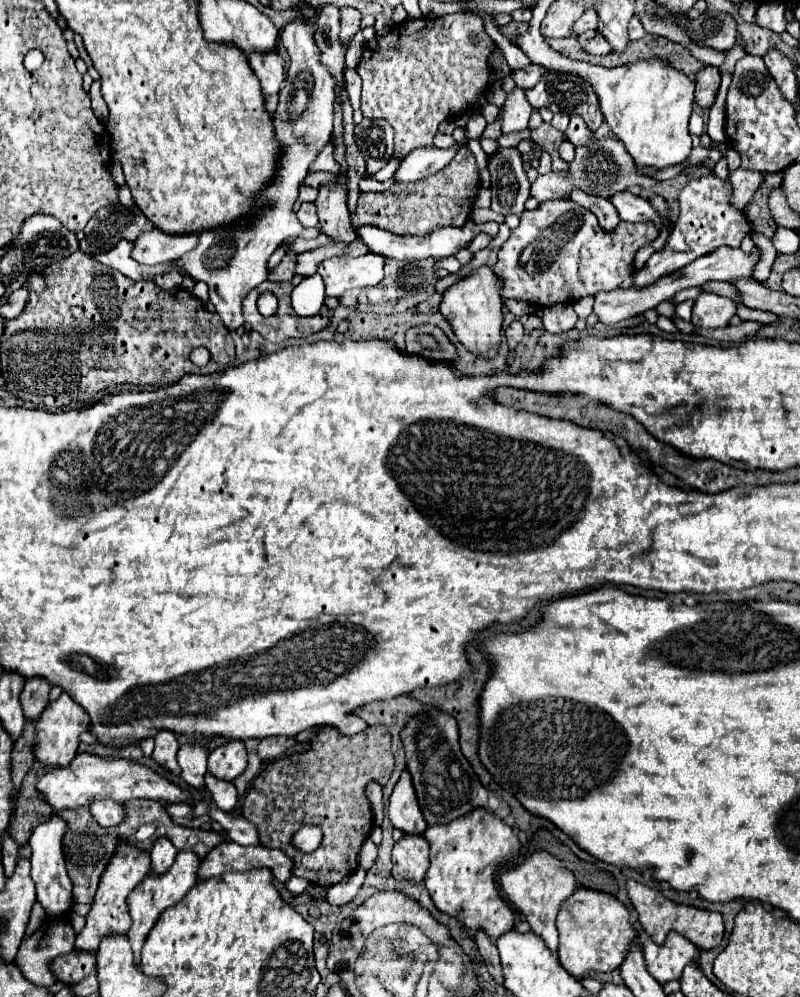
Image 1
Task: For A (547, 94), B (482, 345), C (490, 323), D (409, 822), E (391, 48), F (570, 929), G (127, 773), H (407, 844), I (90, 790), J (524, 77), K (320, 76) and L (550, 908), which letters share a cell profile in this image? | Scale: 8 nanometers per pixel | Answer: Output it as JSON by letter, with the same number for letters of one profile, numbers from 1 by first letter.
{"A":1,"B":2,"C":2,"D":3,"E":4,"F":5,"G":6,"H":7,"I":6,"J":8,"K":9,"L":10}

